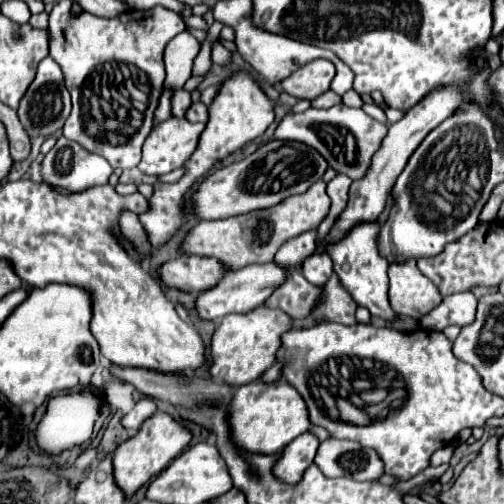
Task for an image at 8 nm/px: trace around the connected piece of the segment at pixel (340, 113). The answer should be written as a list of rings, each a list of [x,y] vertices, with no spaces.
[[[340,103],[330,109],[310,107],[302,113],[286,113],[286,117],[278,123],[274,131],[274,139],[288,139],[312,145],[322,153],[322,157],[332,169],[342,175],[348,175],[350,179],[360,179],[366,173],[372,155],[380,149],[384,133],[388,133],[384,123],[374,121],[362,109],[354,109]]]

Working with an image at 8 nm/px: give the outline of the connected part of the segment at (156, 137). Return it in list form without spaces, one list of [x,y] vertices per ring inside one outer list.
[[[170,117],[158,123],[148,135],[138,169],[146,175],[164,175],[182,167],[198,147],[204,123]]]

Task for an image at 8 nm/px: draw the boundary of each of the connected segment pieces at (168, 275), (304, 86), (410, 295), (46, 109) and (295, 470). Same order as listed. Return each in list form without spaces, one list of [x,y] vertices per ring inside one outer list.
[[[182,255],[174,261],[168,261],[160,269],[160,277],[168,287],[176,287],[190,293],[202,293],[206,289],[216,287],[224,273],[226,267],[222,261],[198,255]]]
[[[316,59],[296,69],[280,83],[280,87],[282,91],[298,99],[316,99],[318,95],[330,89],[330,81],[334,79],[334,75],[336,69],[328,59]]]
[[[408,261],[406,265],[390,265],[388,275],[390,305],[400,315],[418,321],[442,301],[440,291],[436,289],[436,285],[432,285],[432,281],[428,281],[428,277],[420,273],[416,261]]]
[[[46,57],[40,61],[38,65],[38,73],[36,79],[32,81],[32,85],[28,87],[24,99],[20,101],[20,109],[18,109],[18,117],[26,129],[26,133],[30,137],[38,137],[38,135],[54,135],[58,129],[62,129],[64,121],[70,115],[70,93],[64,85],[64,75],[60,65],[56,65],[56,61],[52,61],[52,57]]]
[[[310,431],[294,439],[292,445],[284,447],[282,457],[276,461],[274,475],[284,483],[296,485],[302,479],[302,473],[306,471],[306,467],[314,461],[318,445],[320,445],[318,437]]]

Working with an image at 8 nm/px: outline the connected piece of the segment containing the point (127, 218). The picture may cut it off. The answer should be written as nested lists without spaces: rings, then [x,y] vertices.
[[[124,211],[124,213],[122,213],[122,217],[120,217],[120,231],[122,231],[124,237],[128,237],[128,239],[134,243],[134,247],[136,247],[138,251],[142,251],[144,255],[148,255],[148,253],[152,251],[152,245],[148,243],[148,237],[146,237],[146,233],[144,233],[144,229],[142,229],[136,213],[132,213],[132,211]]]

